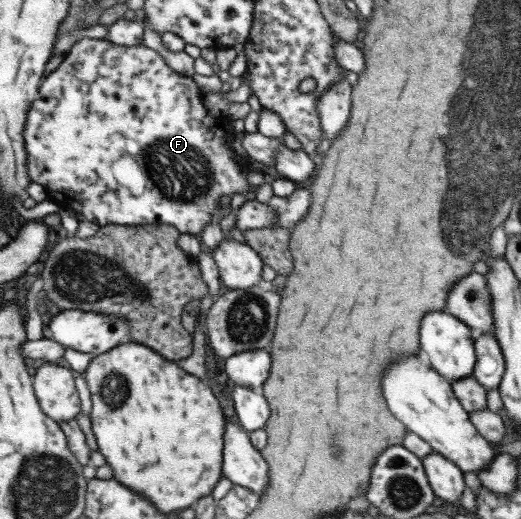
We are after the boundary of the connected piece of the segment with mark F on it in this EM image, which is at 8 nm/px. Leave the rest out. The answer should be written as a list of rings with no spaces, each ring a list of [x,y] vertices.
[[[82,38],[78,40],[68,52],[63,53],[60,65],[46,75],[38,86],[38,98],[36,98],[26,112],[26,124],[24,124],[23,140],[26,150],[25,168],[30,176],[30,181],[42,186],[46,191],[46,199],[59,204],[59,210],[70,210],[75,214],[80,213],[86,221],[98,226],[106,224],[166,224],[175,227],[179,233],[189,233],[196,237],[200,235],[202,227],[208,222],[214,208],[218,206],[220,197],[229,199],[234,194],[248,194],[250,184],[246,180],[249,172],[245,159],[237,156],[230,144],[234,141],[235,132],[232,121],[227,115],[210,115],[205,109],[201,92],[190,77],[178,75],[172,71],[158,53],[140,45],[116,45],[111,41],[101,39]]]

